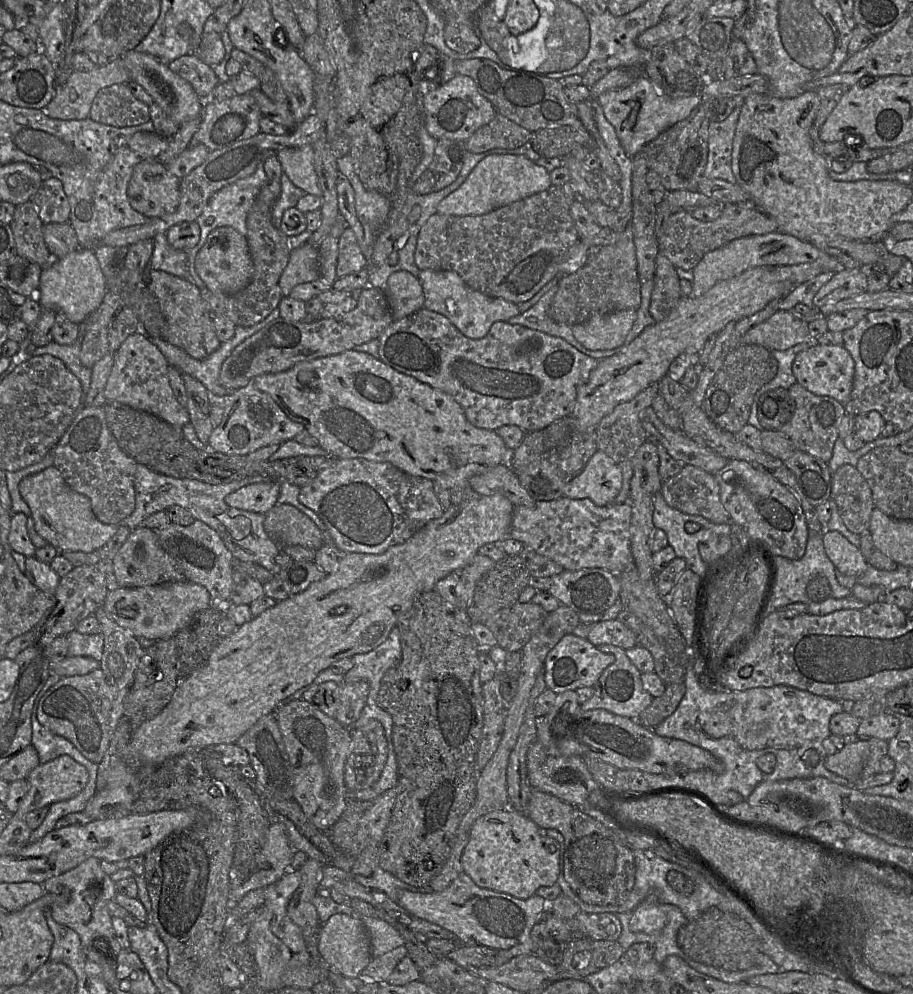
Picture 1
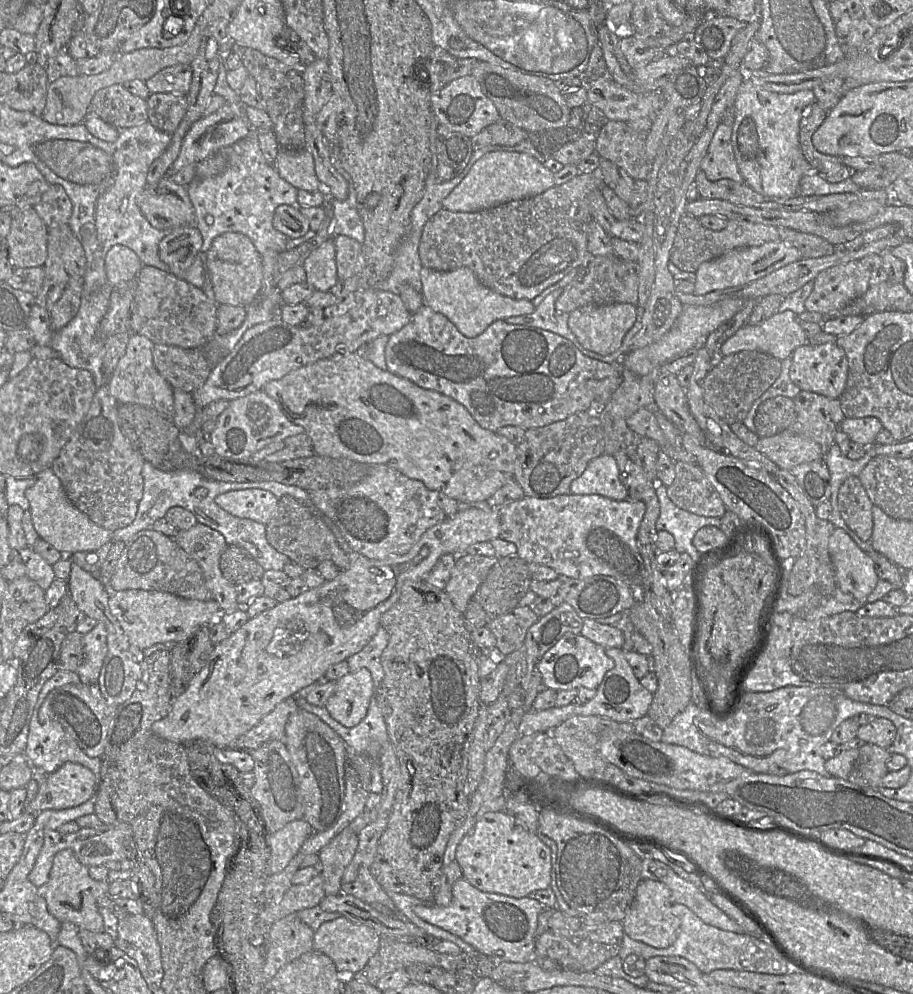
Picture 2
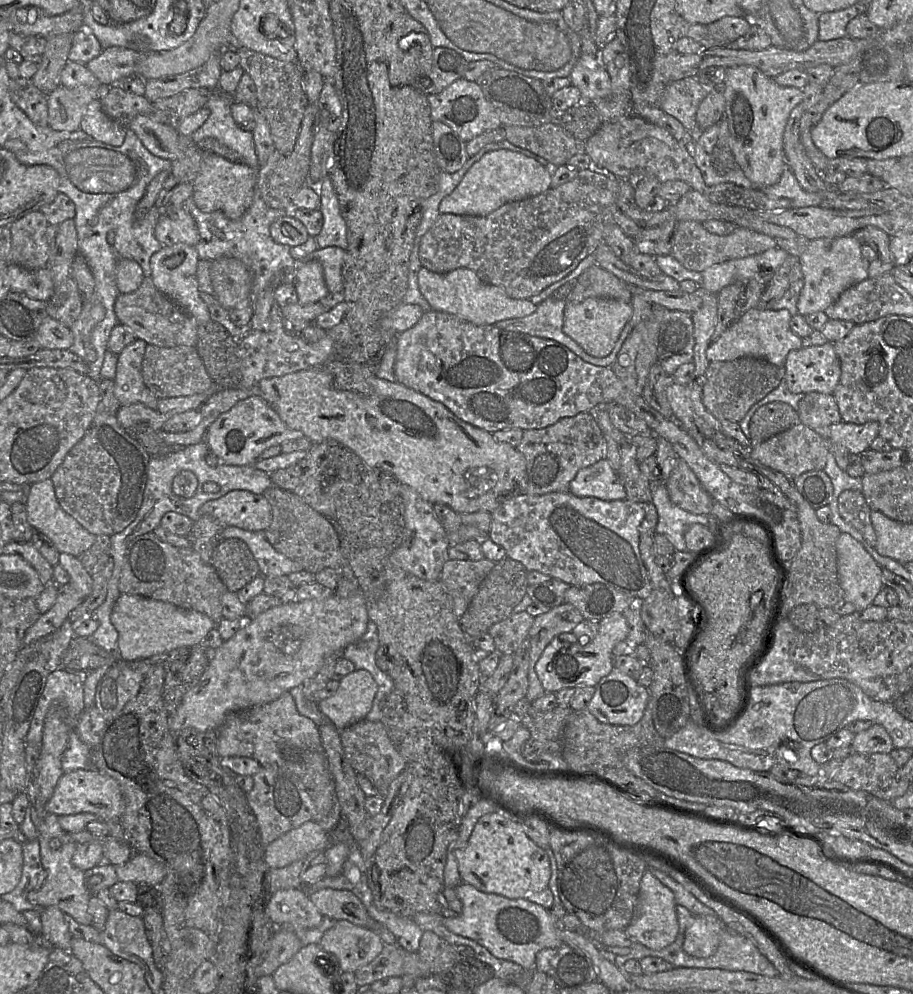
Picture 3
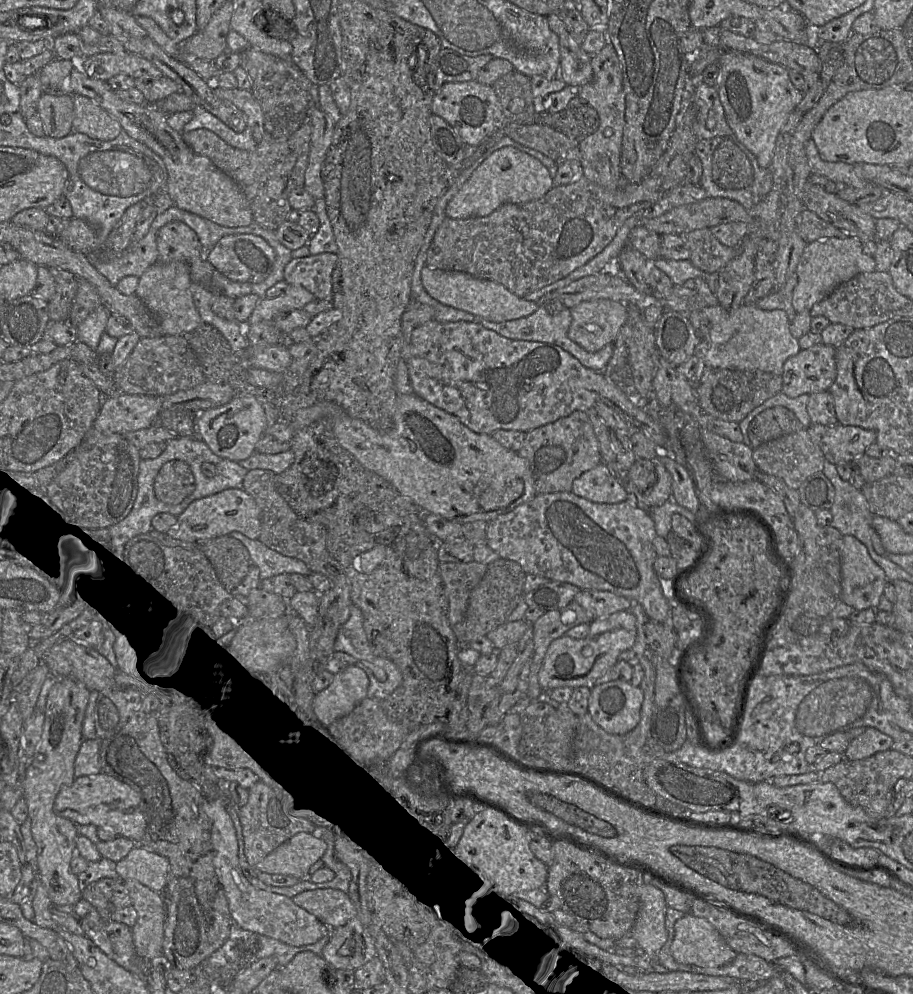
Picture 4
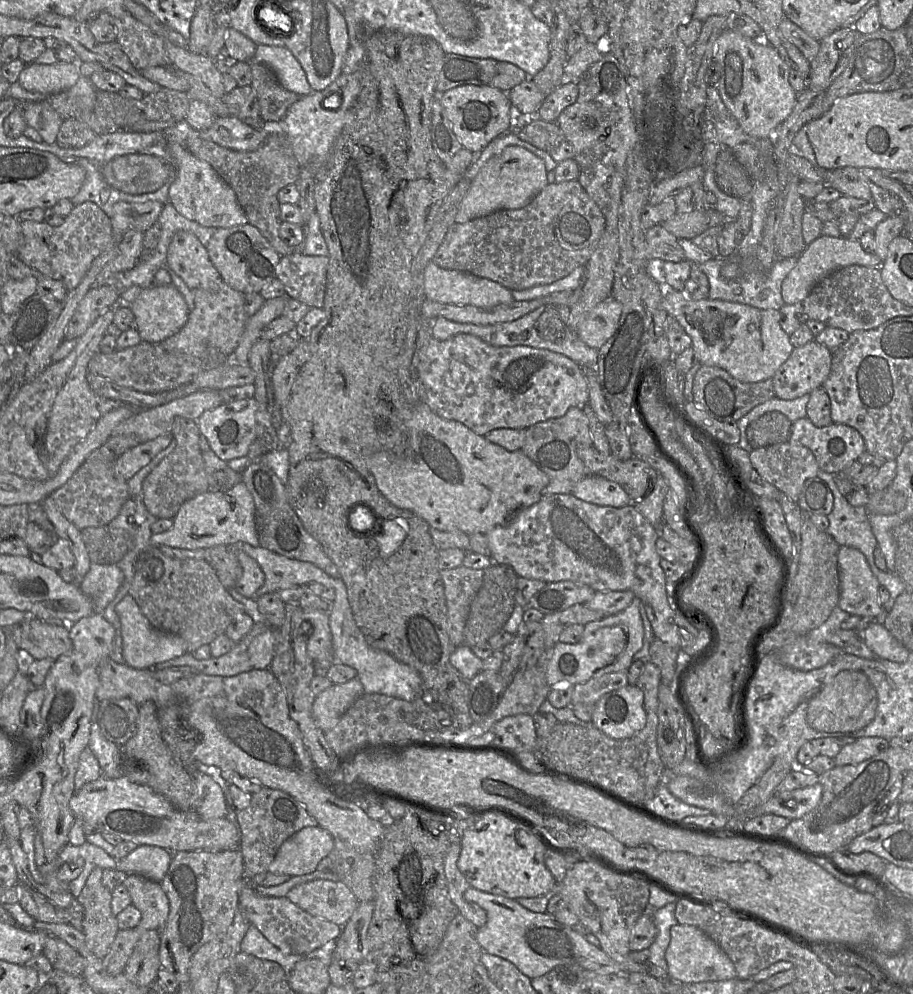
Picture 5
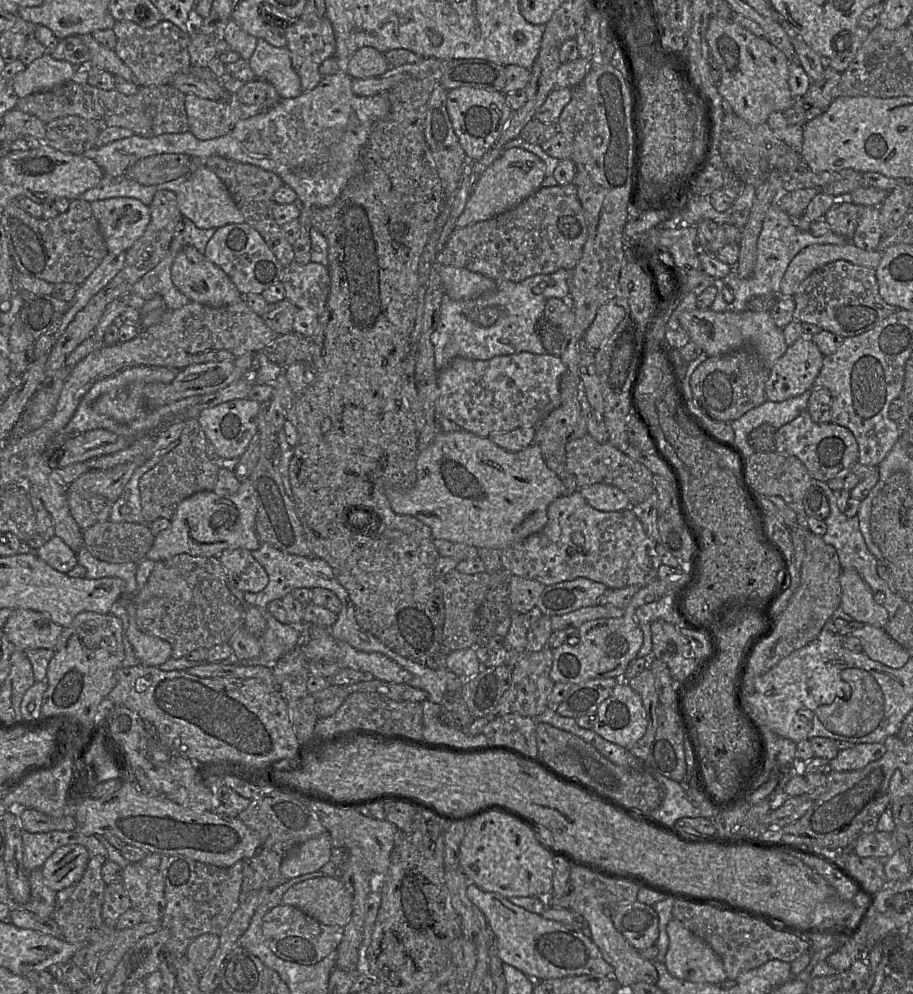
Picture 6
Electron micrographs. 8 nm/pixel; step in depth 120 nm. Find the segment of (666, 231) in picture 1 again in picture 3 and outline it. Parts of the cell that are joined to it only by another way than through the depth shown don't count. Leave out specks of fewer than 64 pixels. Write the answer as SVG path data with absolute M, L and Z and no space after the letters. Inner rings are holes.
M688 220L679 221L670 254L686 269L701 273L714 264L757 255L776 246L776 241L770 236L747 228L737 227L731 234L719 236L708 232L702 223Z

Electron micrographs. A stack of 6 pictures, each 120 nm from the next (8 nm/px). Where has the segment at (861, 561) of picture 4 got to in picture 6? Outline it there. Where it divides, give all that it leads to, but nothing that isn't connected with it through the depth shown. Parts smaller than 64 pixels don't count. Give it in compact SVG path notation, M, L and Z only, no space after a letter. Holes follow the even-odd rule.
M854 568L840 573L842 598L840 609L863 624L884 628L890 616L883 606L874 601L873 592Z

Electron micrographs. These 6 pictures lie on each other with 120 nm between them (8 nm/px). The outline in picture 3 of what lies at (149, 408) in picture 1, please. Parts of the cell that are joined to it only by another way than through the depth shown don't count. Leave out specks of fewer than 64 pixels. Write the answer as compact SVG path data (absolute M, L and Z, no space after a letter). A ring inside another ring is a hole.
M136 338L118 355L114 394L121 405L142 403L156 409L159 398L145 385L142 377L142 361L148 343Z

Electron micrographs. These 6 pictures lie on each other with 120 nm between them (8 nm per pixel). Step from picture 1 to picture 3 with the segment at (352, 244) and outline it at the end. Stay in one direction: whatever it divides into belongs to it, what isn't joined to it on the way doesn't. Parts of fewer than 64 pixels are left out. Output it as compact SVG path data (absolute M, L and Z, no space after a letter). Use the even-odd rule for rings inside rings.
M329 246L317 249L303 261L315 260L323 267L324 280L330 293L343 290L342 266L344 263L345 249Z

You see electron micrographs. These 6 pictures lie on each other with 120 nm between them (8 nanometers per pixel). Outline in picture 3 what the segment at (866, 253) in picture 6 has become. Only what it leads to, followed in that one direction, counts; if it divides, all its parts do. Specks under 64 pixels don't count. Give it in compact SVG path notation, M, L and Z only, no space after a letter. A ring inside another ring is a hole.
M855 235L811 240L799 256L804 285L797 301L800 315L824 312L851 286L869 278L870 262L861 252L862 242Z

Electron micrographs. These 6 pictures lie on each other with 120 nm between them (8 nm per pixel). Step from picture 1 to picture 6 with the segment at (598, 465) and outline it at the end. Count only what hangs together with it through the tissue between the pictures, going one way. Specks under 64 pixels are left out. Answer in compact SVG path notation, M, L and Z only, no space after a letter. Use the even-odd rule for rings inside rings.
M595 483L579 489L588 504L599 511L619 511L630 508L630 501L619 488Z

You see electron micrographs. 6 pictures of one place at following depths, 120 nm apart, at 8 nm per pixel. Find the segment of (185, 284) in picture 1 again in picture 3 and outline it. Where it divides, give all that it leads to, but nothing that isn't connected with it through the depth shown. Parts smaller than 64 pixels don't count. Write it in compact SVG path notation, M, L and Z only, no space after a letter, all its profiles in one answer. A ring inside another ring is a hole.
M150 276L131 293L121 293L115 301L118 322L125 325L136 338L161 347L196 346L198 323L180 306L160 292Z

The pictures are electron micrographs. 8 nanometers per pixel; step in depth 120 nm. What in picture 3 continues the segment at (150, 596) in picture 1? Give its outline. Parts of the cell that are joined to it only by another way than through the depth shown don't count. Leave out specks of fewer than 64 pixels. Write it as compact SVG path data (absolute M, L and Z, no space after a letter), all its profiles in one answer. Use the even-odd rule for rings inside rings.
M123 594L116 601L111 622L118 633L118 647L123 661L147 659L156 654L168 652L177 648L189 648L198 645L207 633L217 627L211 618L195 610L183 609L160 600L143 597L140 595Z

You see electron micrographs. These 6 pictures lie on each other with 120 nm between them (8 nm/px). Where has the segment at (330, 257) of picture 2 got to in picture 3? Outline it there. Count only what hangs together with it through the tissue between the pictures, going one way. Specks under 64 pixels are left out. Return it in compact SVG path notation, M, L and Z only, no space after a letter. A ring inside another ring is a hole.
M315 260L297 264L293 285L300 305L315 304L329 294L322 265Z

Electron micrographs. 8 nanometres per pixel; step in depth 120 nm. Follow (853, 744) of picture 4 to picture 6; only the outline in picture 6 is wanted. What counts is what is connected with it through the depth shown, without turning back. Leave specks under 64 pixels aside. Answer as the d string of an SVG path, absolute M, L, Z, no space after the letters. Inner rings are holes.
M883 742L860 743L841 750L835 758L830 760L831 771L860 770L869 763L878 760L886 752Z

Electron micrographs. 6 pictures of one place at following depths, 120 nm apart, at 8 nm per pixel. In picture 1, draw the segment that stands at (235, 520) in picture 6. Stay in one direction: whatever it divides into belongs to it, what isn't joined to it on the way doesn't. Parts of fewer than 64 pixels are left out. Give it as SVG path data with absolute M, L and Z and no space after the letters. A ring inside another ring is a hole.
M267 481L243 486L225 497L227 505L246 510L266 514L276 505L280 494L280 483Z

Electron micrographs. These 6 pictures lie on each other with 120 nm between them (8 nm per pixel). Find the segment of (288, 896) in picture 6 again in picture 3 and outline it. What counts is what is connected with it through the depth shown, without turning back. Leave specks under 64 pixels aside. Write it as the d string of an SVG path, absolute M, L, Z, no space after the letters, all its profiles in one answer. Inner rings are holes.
M324 888L310 892L308 897L323 917L346 920L372 930L380 925L370 917L361 900L348 890Z

